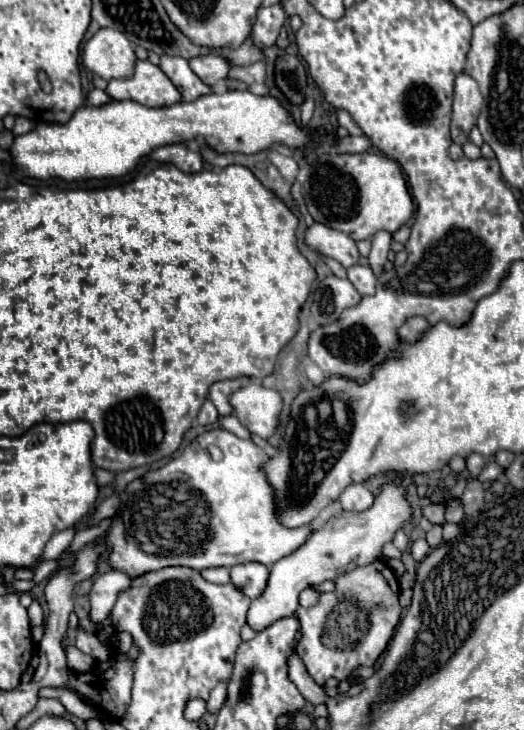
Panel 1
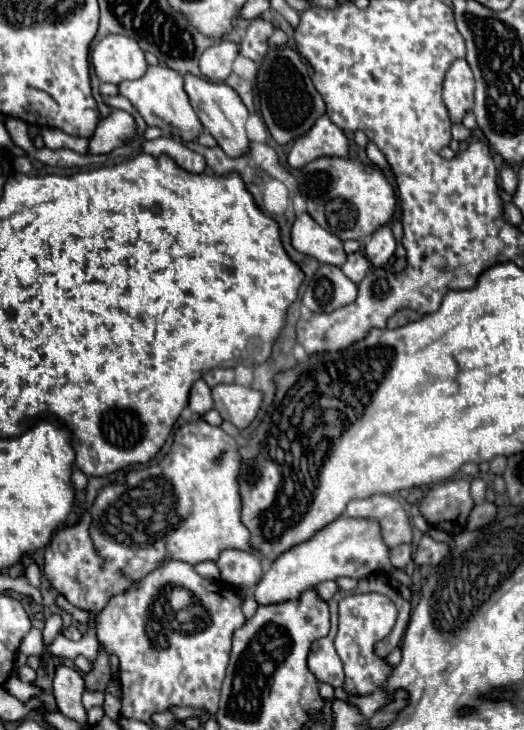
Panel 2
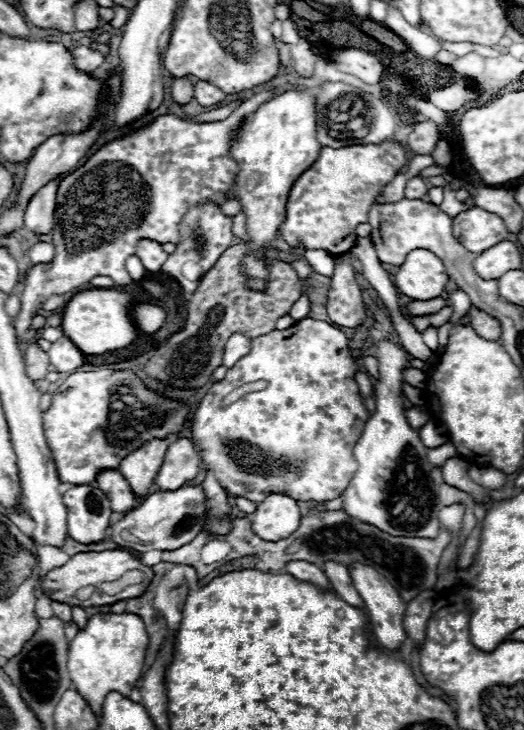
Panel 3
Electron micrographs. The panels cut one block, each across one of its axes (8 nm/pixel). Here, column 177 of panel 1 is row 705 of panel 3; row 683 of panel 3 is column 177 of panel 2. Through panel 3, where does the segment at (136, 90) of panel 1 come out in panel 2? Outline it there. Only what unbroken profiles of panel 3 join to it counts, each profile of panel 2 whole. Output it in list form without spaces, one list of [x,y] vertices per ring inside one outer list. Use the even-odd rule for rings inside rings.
[[[148,66],[142,78],[122,82],[118,88],[120,94],[126,96],[132,102],[132,106],[140,112],[140,116],[146,120],[148,126],[158,126],[166,134],[178,136],[184,142],[192,142],[202,134],[204,126],[198,120],[194,108],[190,106],[190,100],[184,90],[184,76],[178,74],[176,70],[168,66]]]

